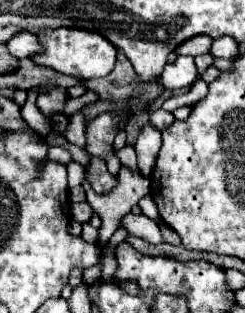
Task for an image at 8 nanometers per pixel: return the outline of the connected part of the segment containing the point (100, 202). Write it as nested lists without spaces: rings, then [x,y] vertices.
[[[120,169],[118,173],[118,187],[108,193],[108,195],[98,195],[94,193],[94,189],[84,183],[82,185],[86,191],[86,199],[90,203],[90,207],[100,215],[102,219],[102,227],[100,227],[100,237],[98,237],[98,245],[106,243],[112,233],[120,227],[120,221],[124,215],[128,215],[132,211],[132,207],[148,195],[150,191],[150,181],[144,179],[140,173],[132,173],[128,169]]]

